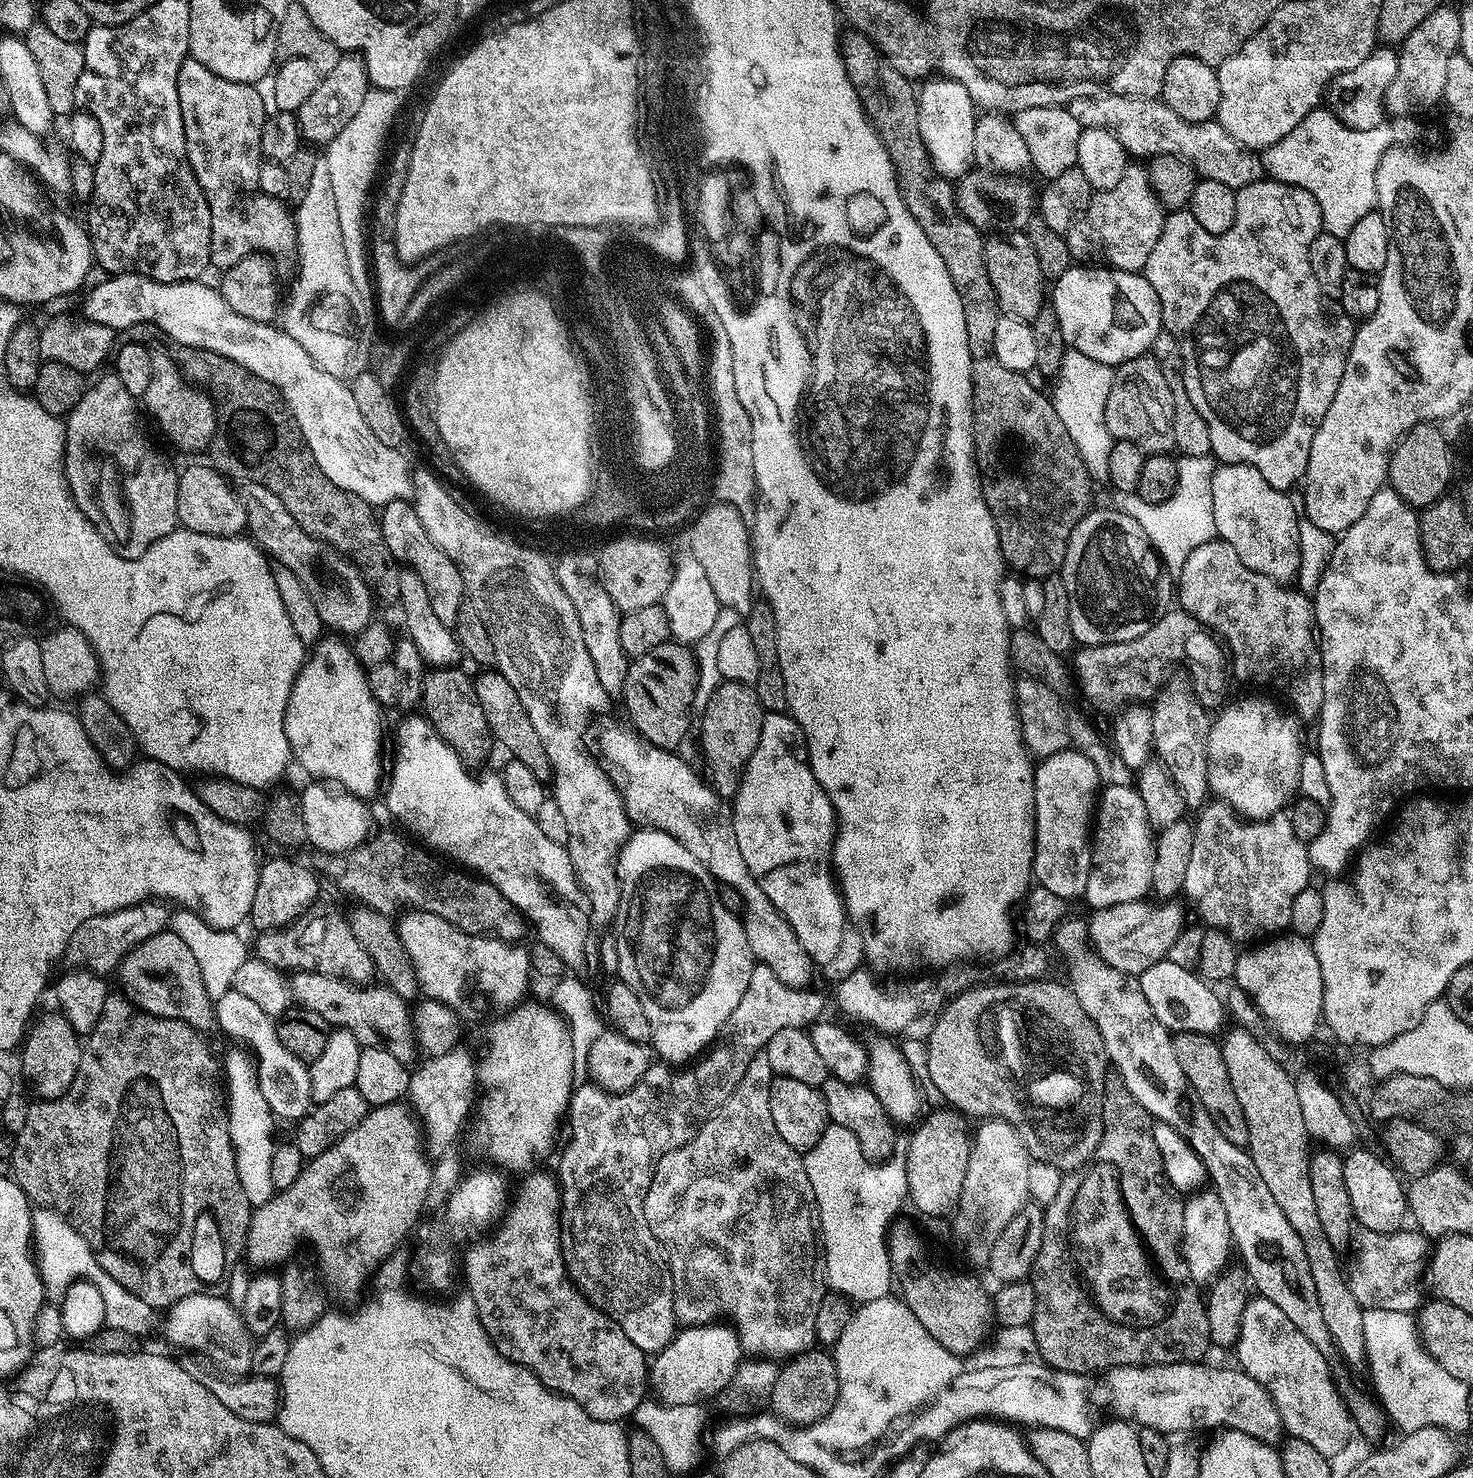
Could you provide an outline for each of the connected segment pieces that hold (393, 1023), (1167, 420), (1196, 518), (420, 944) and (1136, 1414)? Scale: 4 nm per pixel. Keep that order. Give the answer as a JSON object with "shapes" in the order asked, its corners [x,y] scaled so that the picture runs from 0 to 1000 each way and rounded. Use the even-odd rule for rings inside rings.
{"shapes":[[[[214,656],[204,658],[198,661],[197,668],[200,679],[208,683],[213,683],[213,686],[219,686],[221,691],[226,696],[234,696],[245,708],[248,709],[261,709],[270,716],[270,719],[279,721],[280,713],[283,712],[282,702],[280,700],[280,687],[278,677],[274,677],[267,670],[262,667],[253,668],[237,666],[226,660],[219,660]]],[[[781,240],[767,242],[756,251],[754,269],[751,269],[751,291],[756,298],[770,299],[779,307],[793,307],[798,302],[796,293],[797,269],[792,255]]],[[[822,308],[819,309],[801,309],[798,311],[800,315],[800,329],[792,340],[781,341],[775,338],[773,334],[766,334],[760,339],[761,346],[767,348],[775,356],[778,364],[785,371],[790,384],[800,388],[808,378],[808,372],[821,367],[826,362],[824,353],[824,342],[822,336],[822,325],[825,322],[827,314]]],[[[287,616],[276,617],[277,618],[272,621],[272,625],[270,622],[268,629],[278,648],[281,659],[285,665],[285,671],[290,676],[296,677],[308,685],[314,686],[325,674],[334,679],[337,679],[339,683],[350,681],[356,675],[354,674],[358,668],[358,660],[360,661],[358,641],[350,637],[338,636],[335,633],[320,633],[319,631],[303,624],[303,621],[294,617]]],[[[813,922],[811,923],[765,923],[761,926],[753,926],[749,934],[749,939],[752,941],[752,950],[756,953],[758,959],[762,959],[769,964],[774,966],[783,965],[783,968],[791,970],[796,970],[796,969],[807,969],[809,966],[826,966],[830,965],[834,968],[838,968],[840,969],[845,969],[858,975],[859,977],[864,978],[868,978],[870,974],[870,964],[869,962],[869,957],[865,951],[865,949],[862,946],[862,943],[854,935],[851,935],[851,932],[849,932],[841,925],[836,924],[836,926],[822,926],[820,922]]]]}

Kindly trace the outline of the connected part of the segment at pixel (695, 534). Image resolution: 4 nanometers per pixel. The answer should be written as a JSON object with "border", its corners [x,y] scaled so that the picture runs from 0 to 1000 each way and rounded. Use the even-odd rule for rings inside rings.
{"border":[[[485,340],[480,342],[468,356],[467,360],[468,376],[469,378],[477,383],[477,386],[479,386],[479,391],[481,392],[485,403],[487,405],[489,410],[498,413],[504,418],[507,417],[512,408],[512,404],[511,404],[511,398],[512,401],[512,382],[511,381],[510,361],[506,348],[496,341]]]}

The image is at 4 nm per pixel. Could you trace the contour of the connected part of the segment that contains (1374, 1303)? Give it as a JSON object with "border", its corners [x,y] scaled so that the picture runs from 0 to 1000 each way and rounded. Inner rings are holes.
{"border":[[[963,832],[956,833],[926,834],[924,839],[923,837],[920,840],[921,853],[918,858],[916,855],[914,863],[916,873],[919,873],[919,878],[922,878],[926,886],[961,888],[965,884],[964,869],[965,871],[971,852],[971,839]]]}

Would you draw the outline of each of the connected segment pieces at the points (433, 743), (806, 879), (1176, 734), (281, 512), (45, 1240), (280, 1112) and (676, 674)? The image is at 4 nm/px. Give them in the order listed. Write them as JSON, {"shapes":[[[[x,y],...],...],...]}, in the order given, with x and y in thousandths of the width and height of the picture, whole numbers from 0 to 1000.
{"shapes":[[[[277,483],[274,486],[274,490],[269,493],[269,518],[266,520],[266,528],[263,530],[264,551],[272,555],[280,563],[280,566],[286,566],[289,568],[287,570],[299,580],[308,579],[312,584],[310,585],[322,589],[328,595],[332,595],[354,618],[363,631],[364,628],[363,635],[373,640],[373,643],[382,648],[384,656],[392,656],[390,655],[395,654],[399,647],[399,630],[403,628],[403,623],[399,604],[391,593],[385,573],[373,570],[373,567],[365,562],[363,554],[346,543],[339,524],[322,528],[320,526],[322,524],[312,515],[311,510],[305,507],[304,503],[294,494],[287,484]]],[[[534,481],[523,482],[519,484],[517,488],[517,499],[505,520],[505,525],[502,527],[502,531],[499,538],[496,539],[496,549],[498,559],[498,567],[501,567],[501,575],[504,575],[504,583],[506,583],[506,586],[515,597],[515,599],[517,599],[517,605],[520,605],[520,608],[523,608],[523,610],[525,610],[525,613],[531,618],[531,621],[534,621],[534,624],[536,624],[539,632],[542,632],[542,637],[544,637],[544,641],[547,643],[547,645],[550,645],[552,653],[557,654],[557,652],[563,652],[570,645],[570,641],[573,639],[573,625],[574,626],[573,610],[569,603],[565,586],[565,570],[568,569],[568,549],[565,547],[563,540],[561,540],[558,532],[555,532],[555,529],[553,526],[551,520],[549,517],[549,507],[546,505],[546,498],[543,495],[543,492],[540,491],[540,487]]],[[[788,468],[783,474],[782,505],[788,516],[796,524],[796,528],[800,532],[804,545],[807,547],[812,548],[821,539],[820,511],[819,510],[821,482],[815,476],[815,474],[811,470],[807,470],[807,474],[806,474],[801,468],[790,468]]],[[[163,326],[160,328],[159,332],[168,348],[168,359],[170,365],[187,381],[194,383],[194,386],[198,386],[200,391],[205,394],[221,426],[228,429],[241,429],[253,422],[254,404],[244,386],[238,379],[234,379],[230,373],[223,372],[210,361],[208,361],[208,359],[205,359],[205,356],[197,350],[197,345],[194,345],[194,342],[191,342],[190,338],[183,334],[183,332],[174,327]]],[[[32,816],[24,818],[22,822],[22,837],[22,844],[27,861],[27,867],[33,880],[41,880],[50,868],[58,866],[65,871],[70,879],[71,897],[90,901],[92,904],[99,903],[103,897],[105,886],[96,878],[94,878],[92,876],[88,875],[81,868],[78,867],[75,862],[72,862],[66,856],[65,850],[61,846],[60,842],[43,822]]],[[[155,669],[146,676],[145,682],[147,691],[155,700],[169,706],[168,708],[172,712],[174,729],[176,729],[176,737],[188,757],[203,758],[209,752],[212,746],[210,737],[210,722],[197,710],[191,707],[189,702],[187,689],[176,683],[170,675],[165,675],[160,669]]],[[[454,434],[449,437],[444,437],[439,442],[431,445],[427,449],[426,455],[424,459],[424,470],[422,476],[426,481],[426,484],[429,486],[429,490],[432,496],[442,505],[458,507],[458,503],[462,503],[464,501],[464,497],[467,495],[466,484],[471,482],[470,476],[473,472],[473,442],[466,435]]]]}

